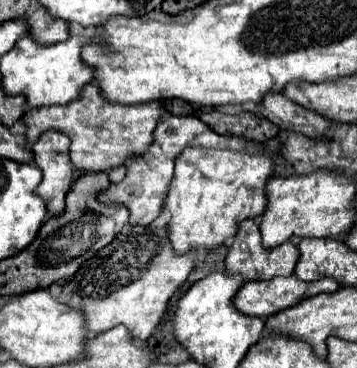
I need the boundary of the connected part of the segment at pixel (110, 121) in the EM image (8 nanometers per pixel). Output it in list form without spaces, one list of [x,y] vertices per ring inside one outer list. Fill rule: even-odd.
[[[92,82],[84,86],[80,98],[76,102],[64,106],[46,106],[36,108],[24,114],[24,122],[28,126],[26,138],[30,144],[48,128],[62,130],[70,136],[70,160],[76,168],[90,170],[90,172],[104,172],[110,168],[118,168],[134,156],[140,156],[152,144],[154,128],[158,126],[160,118],[166,114],[166,106],[162,102],[148,102],[148,104],[116,104],[104,100],[100,88]]]

